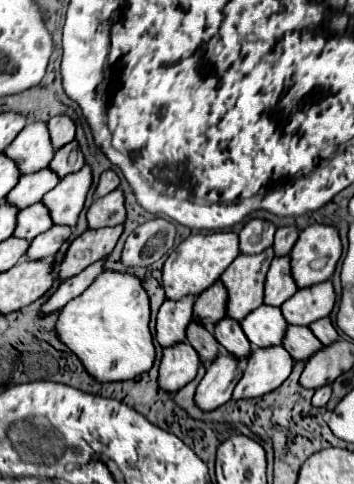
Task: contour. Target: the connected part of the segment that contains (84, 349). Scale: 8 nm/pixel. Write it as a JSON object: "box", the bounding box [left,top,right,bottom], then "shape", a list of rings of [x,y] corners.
{"box":[56,272,154,382],"shape":[[[102,272],[80,296],[58,314],[56,336],[84,364],[96,382],[124,382],[144,374],[154,364],[154,344],[148,328],[148,294],[132,274]]]}

